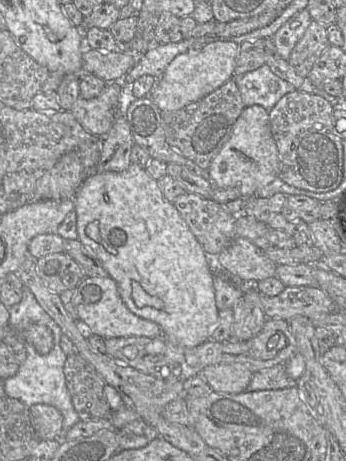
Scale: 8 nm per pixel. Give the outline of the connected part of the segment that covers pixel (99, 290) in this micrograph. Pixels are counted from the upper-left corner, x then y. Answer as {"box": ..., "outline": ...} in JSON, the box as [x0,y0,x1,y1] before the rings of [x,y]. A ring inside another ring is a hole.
{"box":[73,276,163,339],"outline":[[[86,276],[77,286],[73,304],[77,312],[77,320],[79,319],[85,331],[104,339],[130,336],[155,338],[163,335],[158,324],[140,318],[129,310],[118,292],[115,280],[110,276]]]}

